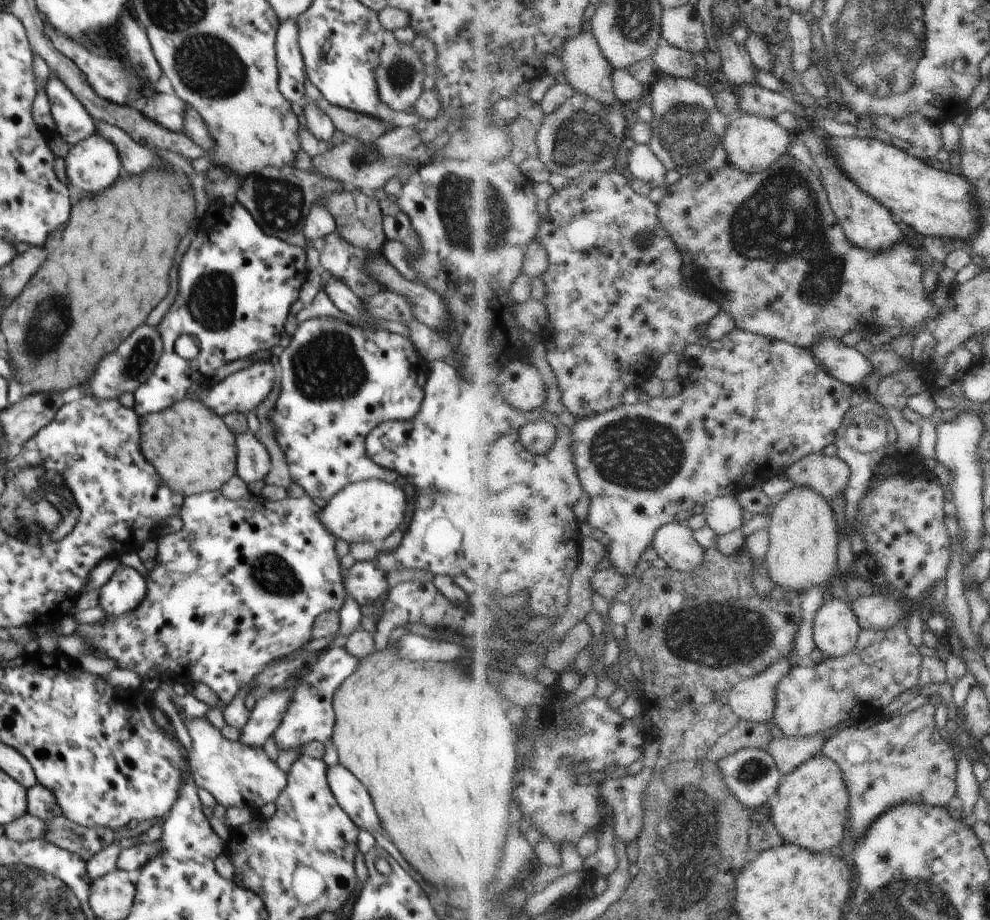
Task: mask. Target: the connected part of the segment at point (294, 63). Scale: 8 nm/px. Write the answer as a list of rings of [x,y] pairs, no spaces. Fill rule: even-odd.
[[[296,19],[279,21],[275,41],[280,92],[288,102],[301,104],[305,99],[307,74],[299,47],[299,28]]]

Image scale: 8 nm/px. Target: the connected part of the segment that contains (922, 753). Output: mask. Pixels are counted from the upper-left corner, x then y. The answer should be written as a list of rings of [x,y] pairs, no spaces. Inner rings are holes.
[[[926,703],[910,714],[895,717],[864,730],[859,725],[845,726],[827,740],[823,754],[841,764],[851,792],[850,824],[858,836],[866,836],[870,826],[893,806],[905,803],[924,803],[935,807],[948,804],[956,794],[956,760],[952,748],[938,734],[934,724],[934,705]]]

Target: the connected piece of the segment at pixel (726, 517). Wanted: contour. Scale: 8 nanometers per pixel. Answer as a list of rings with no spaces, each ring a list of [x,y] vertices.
[[[738,496],[713,498],[706,504],[705,511],[709,526],[718,534],[730,534],[734,530],[742,528],[745,524],[745,508],[739,501]]]

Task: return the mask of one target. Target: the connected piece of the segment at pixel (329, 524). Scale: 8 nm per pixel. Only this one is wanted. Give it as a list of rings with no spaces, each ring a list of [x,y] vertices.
[[[382,479],[350,483],[329,498],[319,514],[319,519],[330,534],[350,545],[384,540],[404,522],[406,496],[400,485],[393,485]]]

